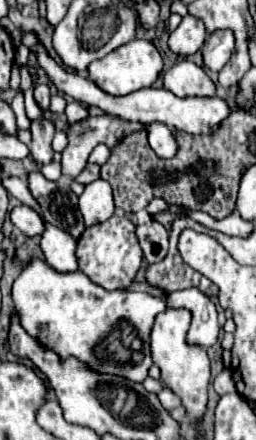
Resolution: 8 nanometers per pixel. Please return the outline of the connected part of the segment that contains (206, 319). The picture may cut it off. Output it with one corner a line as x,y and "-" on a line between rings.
186,288
166,294
166,304
170,308
186,308
192,312
192,326
188,330
188,342
198,346
212,346
218,340
220,324
216,320
214,302
202,294
198,288

